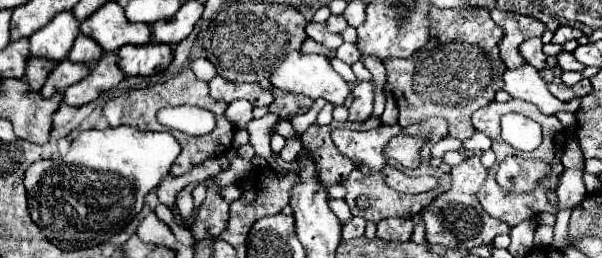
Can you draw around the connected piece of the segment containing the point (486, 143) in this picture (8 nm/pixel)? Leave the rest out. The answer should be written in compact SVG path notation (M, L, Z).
M476 131L470 139L464 141L464 149L466 151L486 151L486 149L490 149L490 137Z

